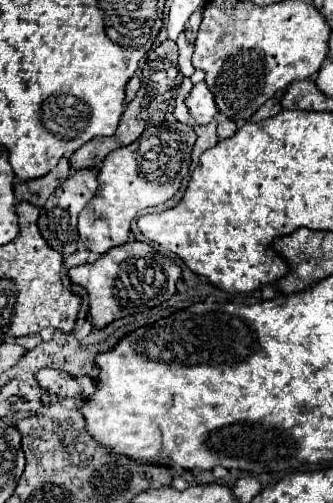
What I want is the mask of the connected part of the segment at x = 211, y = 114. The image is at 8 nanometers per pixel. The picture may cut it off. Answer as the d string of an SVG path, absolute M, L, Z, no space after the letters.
M203 81L193 85L193 89L187 97L187 107L199 125L211 123L215 119L215 115L219 113L217 105L215 105L215 97L213 97L211 89L207 89L207 85L203 85Z

